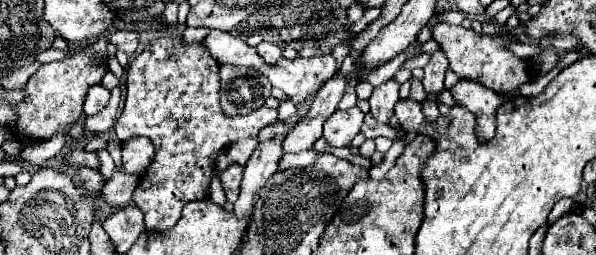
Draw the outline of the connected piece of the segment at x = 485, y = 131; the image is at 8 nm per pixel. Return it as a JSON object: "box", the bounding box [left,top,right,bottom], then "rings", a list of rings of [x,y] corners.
{"box":[450,80,504,144],"rings":[[[462,80],[450,90],[454,102],[476,116],[476,124],[480,124],[480,140],[482,144],[490,142],[496,134],[496,112],[502,106],[504,96],[496,96],[492,90],[486,90],[480,82]]]}

